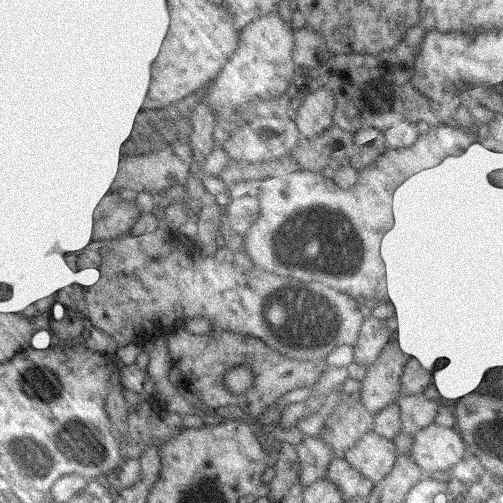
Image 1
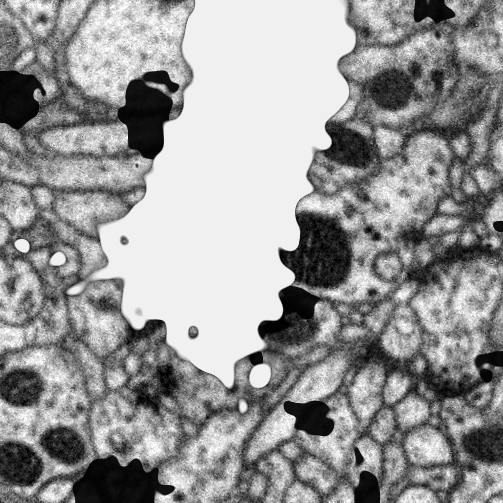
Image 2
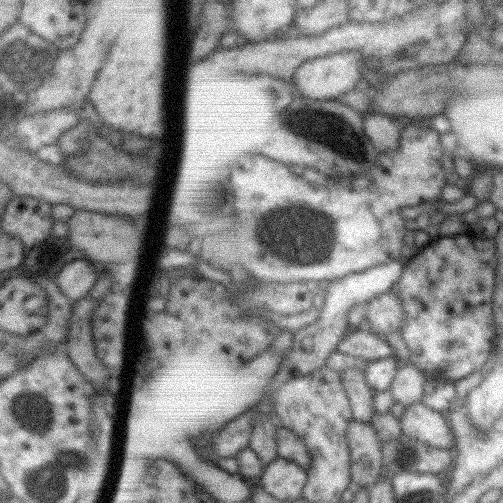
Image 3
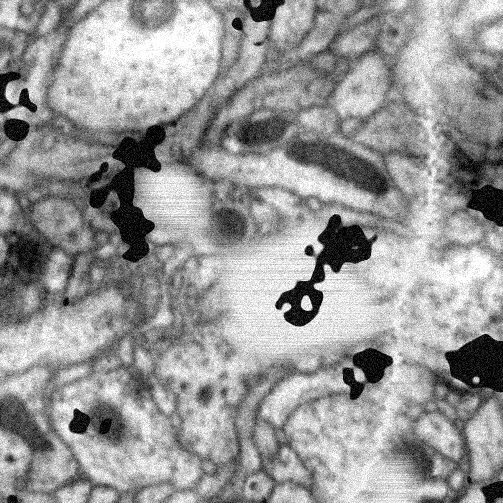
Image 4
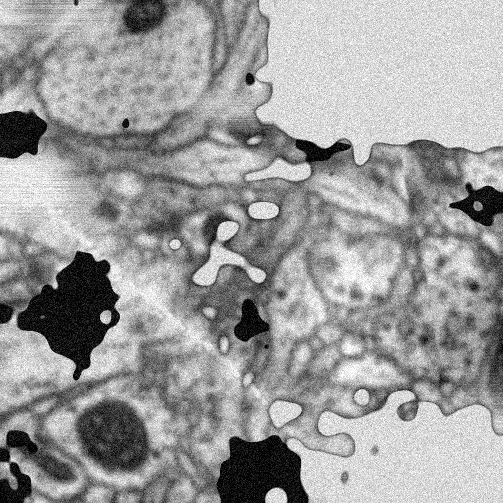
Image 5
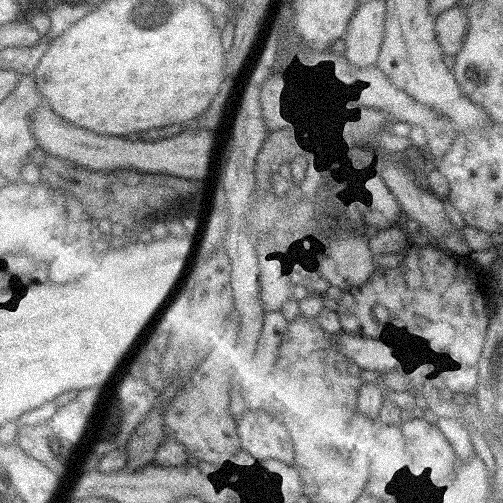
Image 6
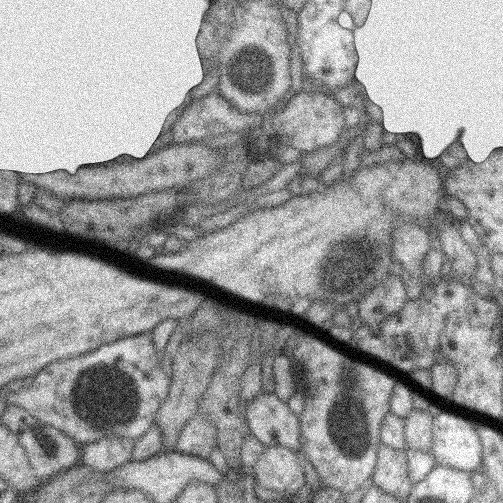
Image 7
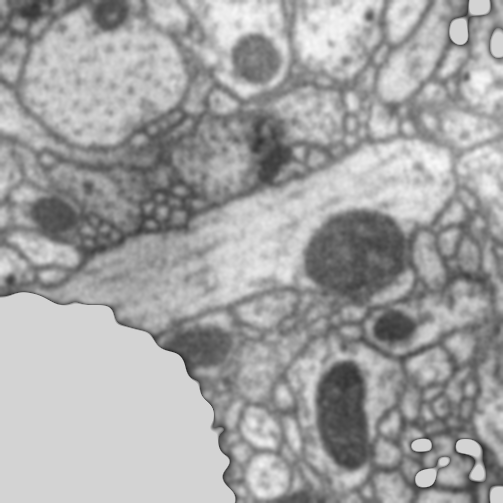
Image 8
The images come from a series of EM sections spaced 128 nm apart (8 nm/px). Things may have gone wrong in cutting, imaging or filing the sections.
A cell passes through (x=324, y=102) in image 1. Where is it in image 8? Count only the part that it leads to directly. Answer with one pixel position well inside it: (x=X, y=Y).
(x=407, y=7)

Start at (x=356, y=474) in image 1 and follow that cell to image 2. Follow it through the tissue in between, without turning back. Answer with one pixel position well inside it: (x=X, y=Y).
(x=310, y=469)

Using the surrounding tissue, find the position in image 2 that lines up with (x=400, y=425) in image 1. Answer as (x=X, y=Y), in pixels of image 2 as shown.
(x=385, y=430)

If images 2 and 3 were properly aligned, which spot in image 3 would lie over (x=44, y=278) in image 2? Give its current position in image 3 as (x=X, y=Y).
(x=53, y=296)

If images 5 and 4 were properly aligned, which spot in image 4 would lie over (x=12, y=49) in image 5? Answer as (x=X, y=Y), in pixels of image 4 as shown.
(x=12, y=50)

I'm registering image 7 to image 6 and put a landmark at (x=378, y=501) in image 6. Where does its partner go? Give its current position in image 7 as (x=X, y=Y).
(x=386, y=490)

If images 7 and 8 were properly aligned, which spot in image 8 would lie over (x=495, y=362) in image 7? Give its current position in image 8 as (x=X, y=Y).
(x=501, y=346)

